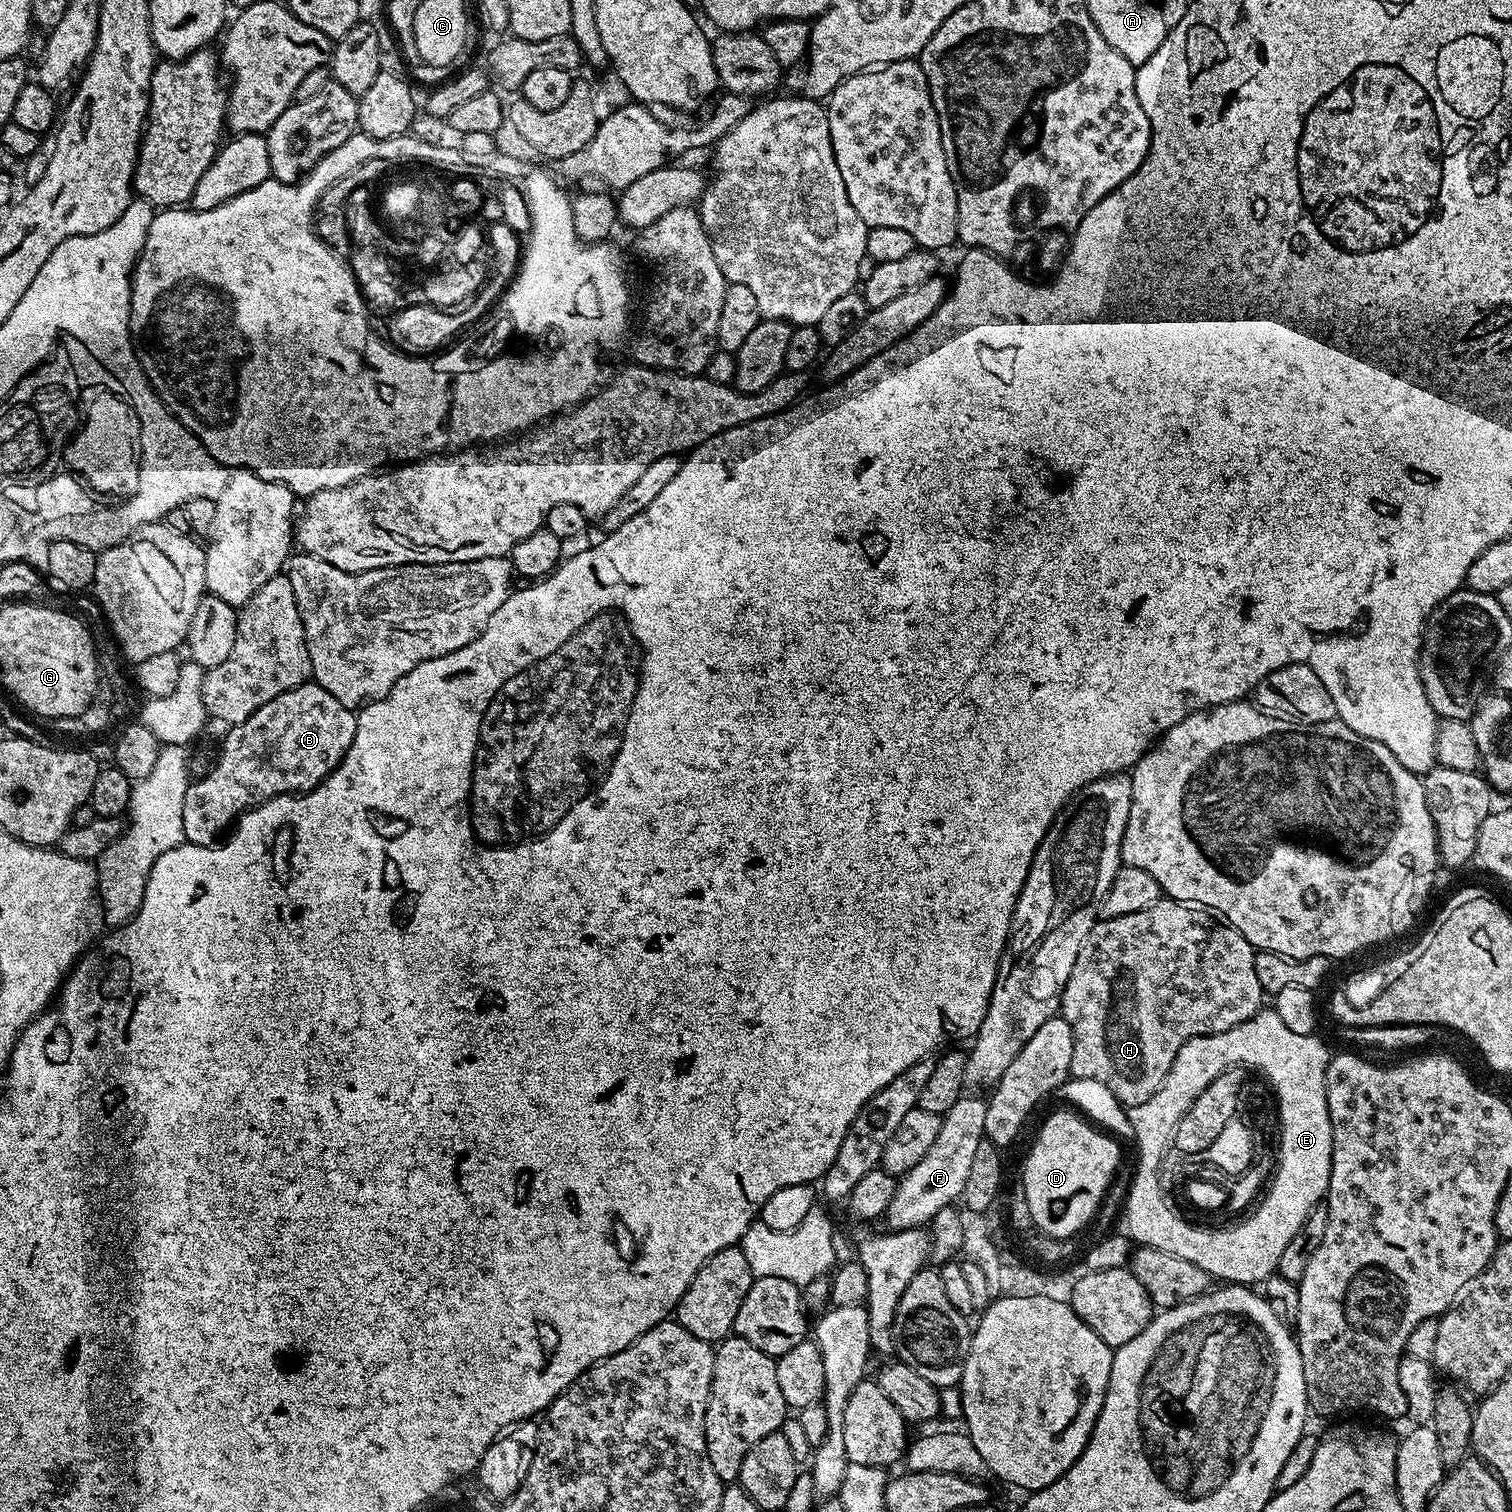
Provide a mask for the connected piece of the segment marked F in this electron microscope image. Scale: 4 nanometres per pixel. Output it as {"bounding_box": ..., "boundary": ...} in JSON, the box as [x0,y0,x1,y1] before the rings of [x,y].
{"bounding_box":[883,1094,987,1232],"boundary":[[[965,1094],[944,1113],[938,1138],[934,1138],[934,1146],[930,1146],[926,1158],[922,1158],[922,1162],[918,1162],[914,1170],[899,1177],[894,1198],[890,1198],[888,1209],[883,1214],[891,1231],[901,1232],[907,1228],[927,1225],[938,1210],[955,1205],[963,1197],[974,1154],[986,1138],[984,1123],[987,1105],[987,1099],[983,1095],[980,1097]]]}

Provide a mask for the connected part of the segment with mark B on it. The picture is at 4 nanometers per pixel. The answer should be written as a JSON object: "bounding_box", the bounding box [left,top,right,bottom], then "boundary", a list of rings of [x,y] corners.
{"bounding_box":[182,682,357,845],"boundary":[[[309,682],[299,684],[286,694],[278,694],[278,698],[254,710],[254,714],[250,714],[244,724],[231,725],[225,731],[228,733],[224,736],[224,745],[220,748],[216,765],[201,780],[193,779],[186,790],[186,798],[182,802],[185,841],[189,844],[215,845],[216,835],[243,816],[249,808],[275,796],[303,794],[318,787],[348,753],[348,748],[354,742],[356,718],[357,713],[342,706],[342,702],[338,702],[338,698],[330,694],[330,690],[326,690],[321,684]]]}

